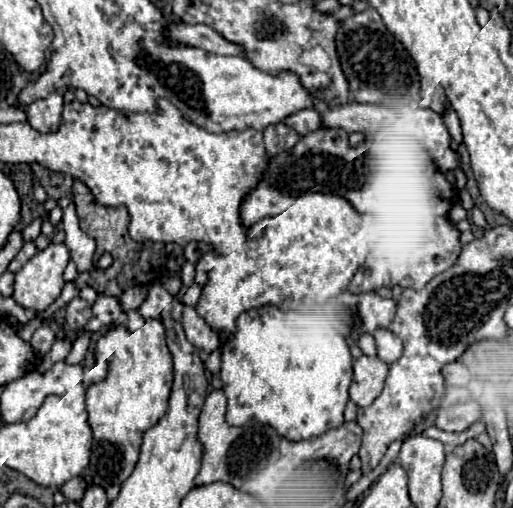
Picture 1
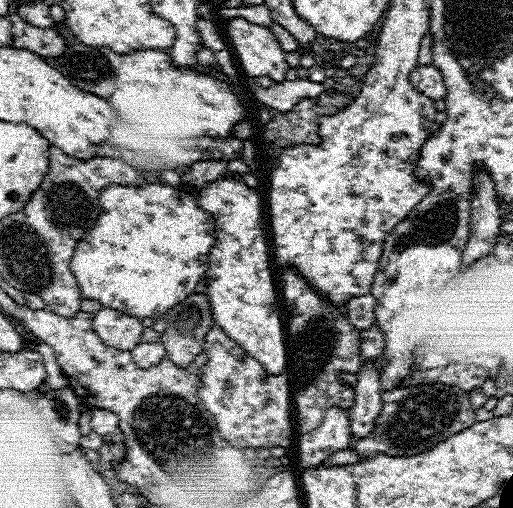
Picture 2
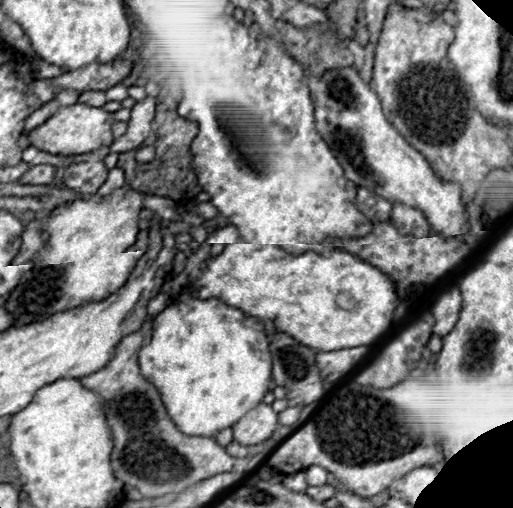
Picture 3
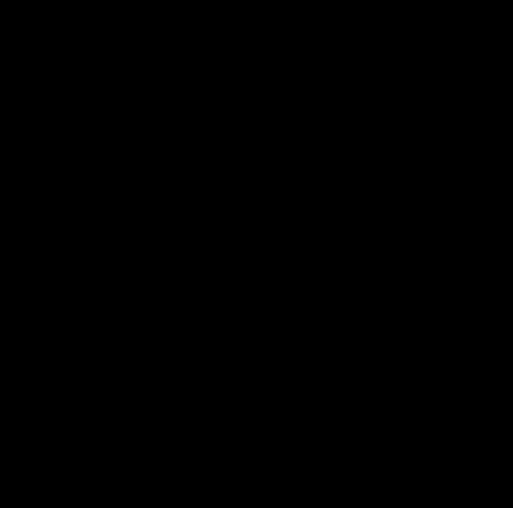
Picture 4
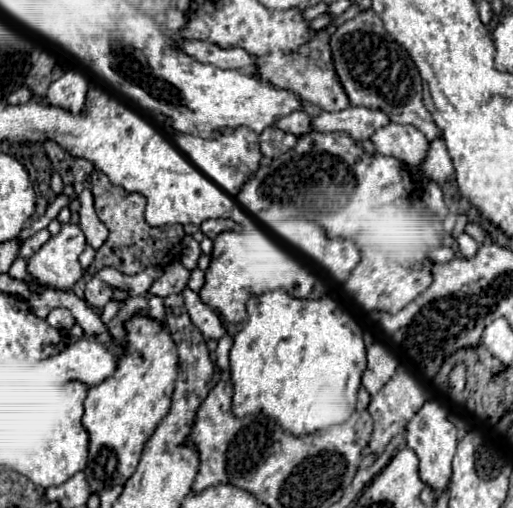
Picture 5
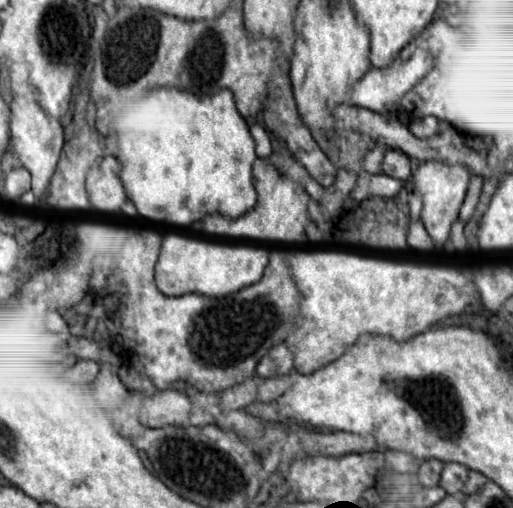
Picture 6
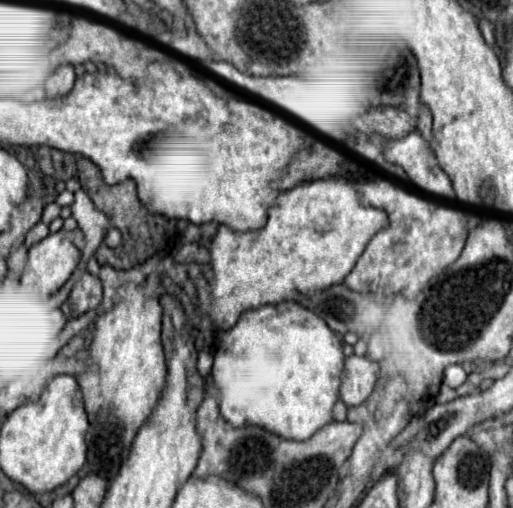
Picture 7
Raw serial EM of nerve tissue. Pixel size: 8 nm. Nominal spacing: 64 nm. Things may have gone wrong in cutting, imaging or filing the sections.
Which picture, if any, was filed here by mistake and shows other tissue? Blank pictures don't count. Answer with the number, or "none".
none

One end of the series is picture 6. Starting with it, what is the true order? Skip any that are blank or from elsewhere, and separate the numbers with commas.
6, 5, 1, 2, 7, 3

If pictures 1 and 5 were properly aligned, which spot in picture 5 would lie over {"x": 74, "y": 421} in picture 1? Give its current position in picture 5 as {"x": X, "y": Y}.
{"x": 73, "y": 420}

